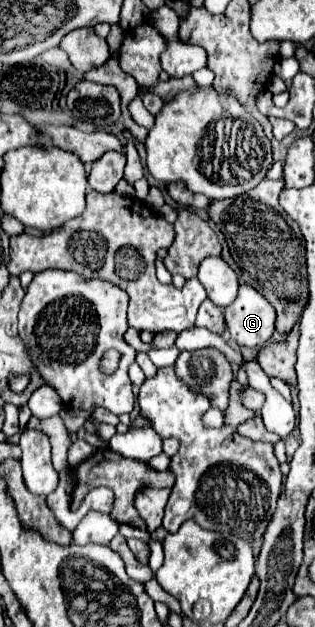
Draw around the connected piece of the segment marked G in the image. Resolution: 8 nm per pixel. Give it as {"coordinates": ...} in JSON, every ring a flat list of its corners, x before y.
{"coordinates":[[241,285,237,299,225,307,225,323,241,347,263,347,275,329,275,309,251,285]]}

